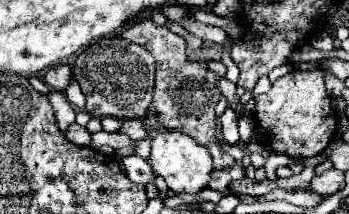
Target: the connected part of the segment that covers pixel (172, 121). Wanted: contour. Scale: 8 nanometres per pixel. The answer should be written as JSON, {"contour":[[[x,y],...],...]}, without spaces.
{"contour":[[[142,20],[126,28],[122,36],[128,42],[140,44],[146,50],[150,50],[150,54],[156,60],[156,88],[154,88],[154,98],[152,98],[152,108],[150,108],[150,114],[156,118],[156,122],[162,128],[180,130],[192,136],[198,144],[202,144],[214,158],[214,170],[224,170],[236,164],[234,158],[220,148],[218,136],[216,136],[218,124],[216,124],[214,106],[218,104],[220,94],[222,94],[216,84],[220,80],[220,74],[216,74],[214,70],[206,68],[204,64],[196,60],[188,60],[186,50],[184,50],[184,40],[176,36],[174,32],[170,32],[166,26],[154,24],[152,20]]]}

